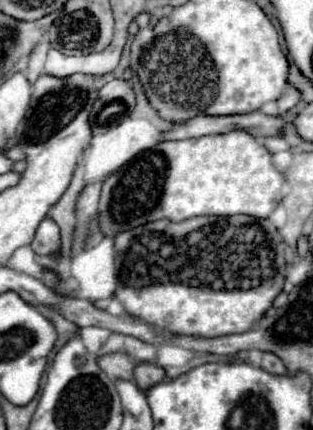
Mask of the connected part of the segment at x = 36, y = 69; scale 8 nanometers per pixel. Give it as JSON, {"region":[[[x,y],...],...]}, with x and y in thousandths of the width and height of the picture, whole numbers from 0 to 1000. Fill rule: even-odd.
{"region":[[[128,98],[109,107],[102,126],[96,126],[96,149],[89,149],[89,163],[83,163],[83,177],[96,186],[96,195],[115,191],[115,181],[134,172],[141,163],[141,140],[147,140],[147,121],[160,112],[160,98]]]}

